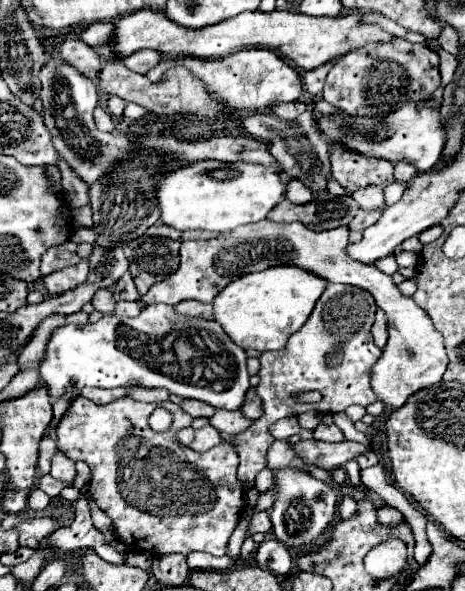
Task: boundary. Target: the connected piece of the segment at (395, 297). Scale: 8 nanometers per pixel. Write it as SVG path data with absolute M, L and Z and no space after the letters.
M261 220L255 224L239 226L231 232L223 232L219 238L211 240L183 240L181 242L181 264L173 276L167 280L153 284L145 296L139 298L143 306L163 302L175 306L183 300L199 300L213 302L213 298L223 290L229 282L249 272L259 272L271 266L299 266L307 272L317 274L327 282L343 282L351 286L359 286L375 298L377 306L387 314L389 322L389 340L383 348L381 360L377 360L375 368L371 368L371 388L377 394L377 400L387 404L389 408L401 408L407 398L423 388L431 388L441 382L447 366L447 354L443 346L441 332L435 330L431 318L423 308L419 308L413 298L403 296L391 276L383 274L373 264L363 264L359 260L351 260L347 256L349 228L341 226L327 232L313 232L307 226L293 224L277 224L269 220Z

